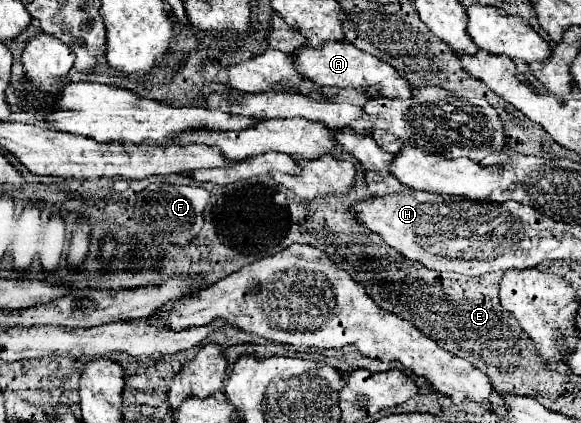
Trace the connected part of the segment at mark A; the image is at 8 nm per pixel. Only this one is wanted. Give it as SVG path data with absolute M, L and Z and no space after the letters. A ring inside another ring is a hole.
M324 42L320 48L304 46L304 48L298 48L292 54L292 58L300 74L318 86L340 86L340 88L356 88L356 90L366 90L370 86L376 86L380 94L386 94L388 98L410 98L410 84L406 84L406 78L402 78L386 62L358 50L352 44Z

